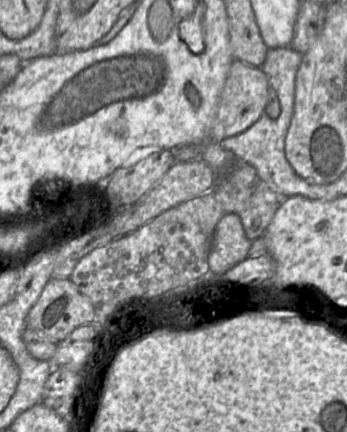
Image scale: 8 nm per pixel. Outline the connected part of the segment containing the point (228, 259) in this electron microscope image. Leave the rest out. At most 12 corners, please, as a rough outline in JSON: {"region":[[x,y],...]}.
{"region":[[236,213],[216,225],[209,269],[223,274],[248,257],[251,241]]}

